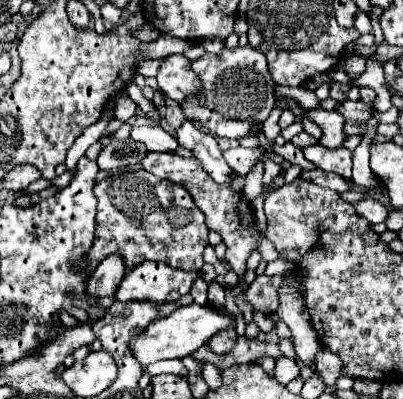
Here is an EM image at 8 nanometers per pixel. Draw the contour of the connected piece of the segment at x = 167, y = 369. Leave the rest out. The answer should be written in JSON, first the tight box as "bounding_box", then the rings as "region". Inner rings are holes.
{"bounding_box":[146,359,188,378],"region":[[[180,359],[161,360],[150,364],[148,368],[146,368],[146,372],[148,372],[150,376],[156,376],[160,374],[175,374],[184,376],[184,378],[188,378],[188,370],[184,368],[184,364],[182,364]]]}

